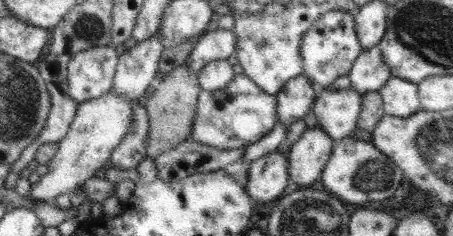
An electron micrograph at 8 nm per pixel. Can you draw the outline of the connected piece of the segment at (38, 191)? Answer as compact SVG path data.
M113 89L94 100L79 103L68 134L59 142L59 147L52 161L47 163L48 172L40 176L36 184L32 184L28 198L34 202L50 203L57 196L72 194L88 179L94 177L96 171L104 168L111 159L112 151L120 144L122 137L128 133L132 123L132 103L120 98Z

